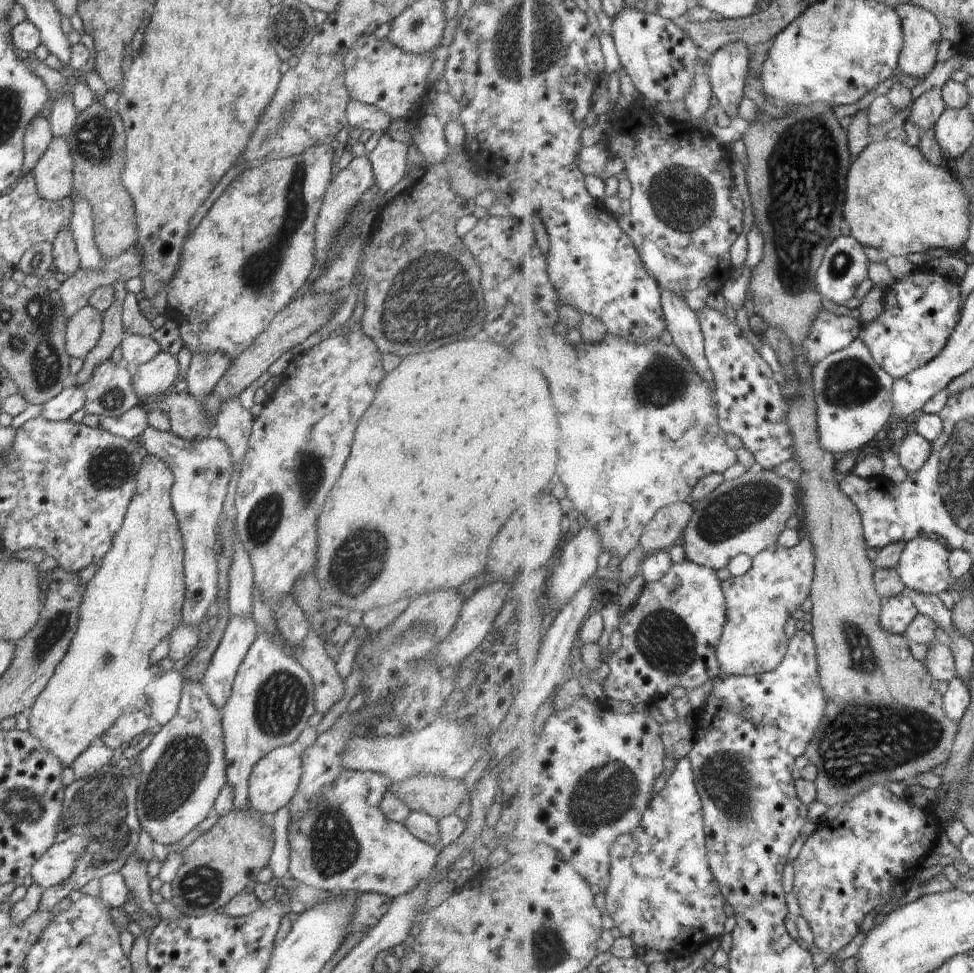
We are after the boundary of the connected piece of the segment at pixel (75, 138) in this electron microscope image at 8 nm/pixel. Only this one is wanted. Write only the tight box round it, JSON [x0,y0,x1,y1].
[67,103,137,260]

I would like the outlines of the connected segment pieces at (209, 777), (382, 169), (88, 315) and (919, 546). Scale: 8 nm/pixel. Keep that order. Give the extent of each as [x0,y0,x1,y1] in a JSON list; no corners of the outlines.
[[124,681,227,848],[365,132,408,191],[65,304,103,359],[898,537,954,595]]

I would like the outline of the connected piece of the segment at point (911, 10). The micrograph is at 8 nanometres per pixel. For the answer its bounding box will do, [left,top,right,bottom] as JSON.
[895,3,943,78]

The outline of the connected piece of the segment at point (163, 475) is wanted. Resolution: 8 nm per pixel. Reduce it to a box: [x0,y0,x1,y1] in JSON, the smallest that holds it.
[28,454,184,769]

